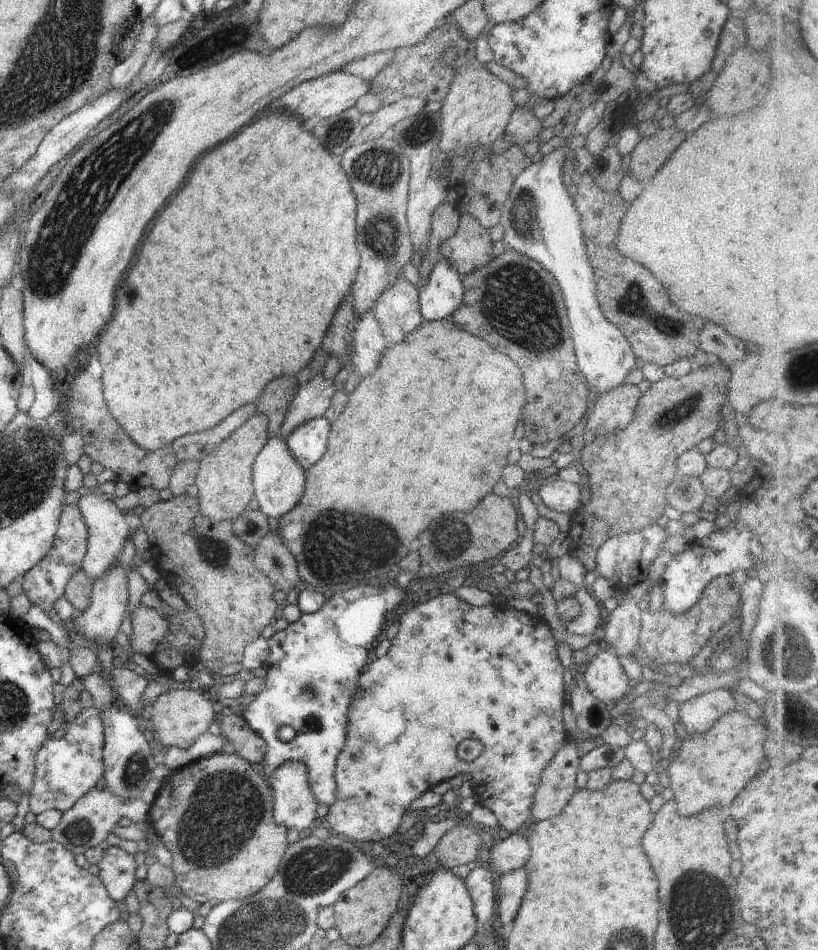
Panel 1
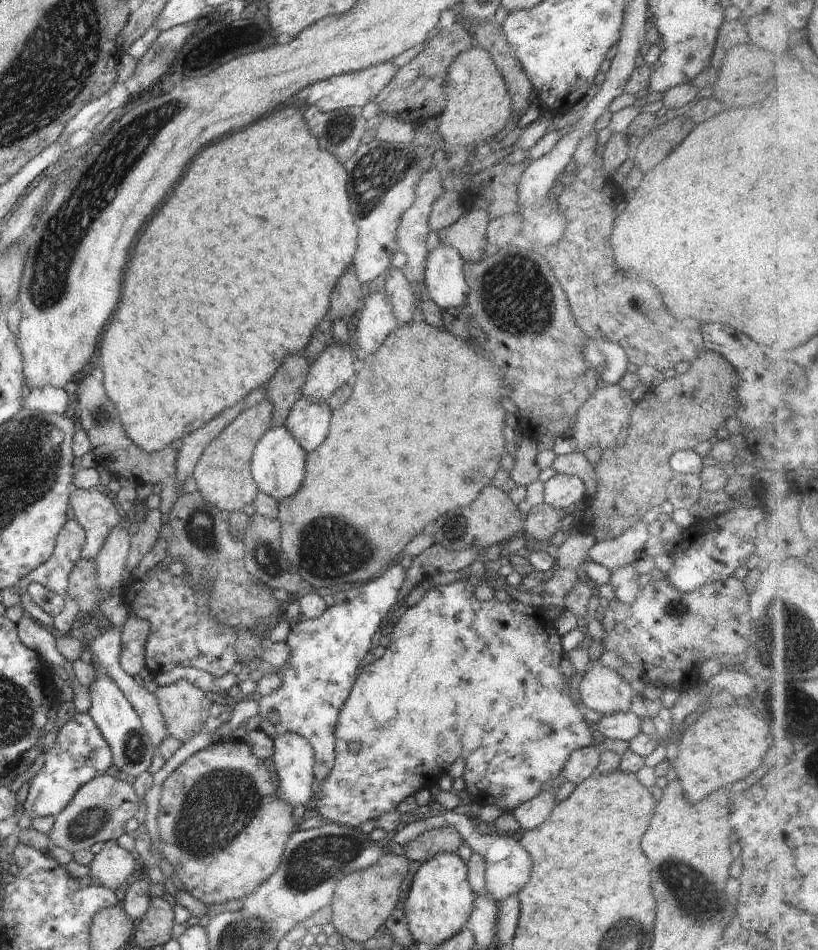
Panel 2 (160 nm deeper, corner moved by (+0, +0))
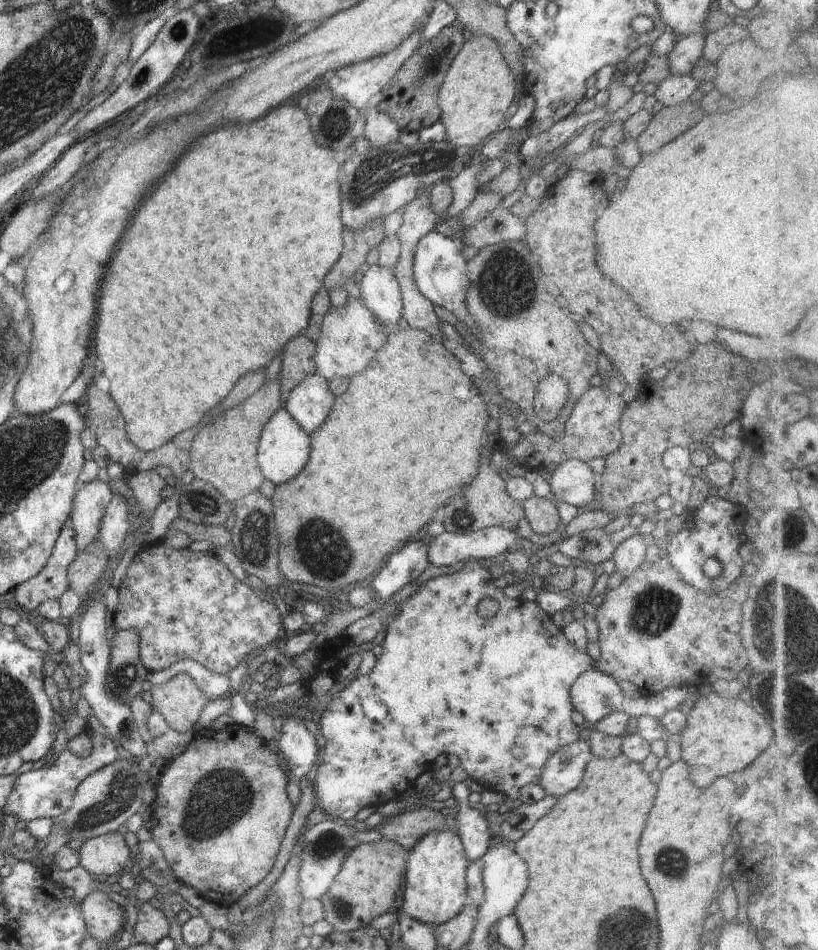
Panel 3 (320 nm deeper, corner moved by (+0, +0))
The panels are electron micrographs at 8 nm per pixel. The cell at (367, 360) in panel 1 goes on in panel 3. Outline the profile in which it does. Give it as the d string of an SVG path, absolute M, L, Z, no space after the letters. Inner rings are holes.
M376 263L375 265L367 266L362 271L359 276L359 282L361 286L361 297L368 310L371 310L371 313L377 316L377 319L388 332L396 332L398 330L398 321L402 318L403 304L395 271Z

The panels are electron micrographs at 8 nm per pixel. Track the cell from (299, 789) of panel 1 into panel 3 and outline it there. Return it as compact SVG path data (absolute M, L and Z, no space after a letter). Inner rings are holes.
M297 712L281 718L280 730L276 749L288 760L290 779L300 782L318 758L318 742L298 718Z

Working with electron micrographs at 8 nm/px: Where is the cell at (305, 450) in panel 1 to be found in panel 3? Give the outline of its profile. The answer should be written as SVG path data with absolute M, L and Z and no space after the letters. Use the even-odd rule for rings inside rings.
M316 372L307 374L290 392L284 408L287 413L297 422L301 429L312 437L313 432L328 418L335 397L329 389L329 382Z

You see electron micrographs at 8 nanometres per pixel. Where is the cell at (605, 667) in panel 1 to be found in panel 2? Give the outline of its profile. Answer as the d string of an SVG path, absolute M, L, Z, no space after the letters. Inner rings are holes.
M599 663L583 674L579 692L585 709L604 715L630 713L632 698L638 694L616 670Z

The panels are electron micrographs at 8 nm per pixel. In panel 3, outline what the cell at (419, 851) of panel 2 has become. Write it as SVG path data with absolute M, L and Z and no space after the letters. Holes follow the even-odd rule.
M421 807L385 817L376 828L382 837L410 850L425 834L446 829L446 821L440 810Z

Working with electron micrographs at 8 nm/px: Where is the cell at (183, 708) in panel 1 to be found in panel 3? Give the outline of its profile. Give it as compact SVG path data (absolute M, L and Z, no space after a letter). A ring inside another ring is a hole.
M178 673L164 684L148 687L153 696L155 713L160 713L178 732L191 730L204 706L212 700L186 673Z

